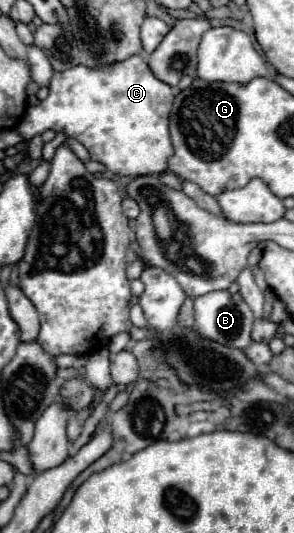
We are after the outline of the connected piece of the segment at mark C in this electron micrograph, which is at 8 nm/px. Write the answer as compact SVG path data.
M142 54L108 66L90 68L80 64L54 72L48 88L48 98L30 106L16 126L24 142L44 130L56 130L76 138L90 152L90 160L104 164L112 174L144 176L166 170L166 160L172 156L168 114L174 90L152 74Z

